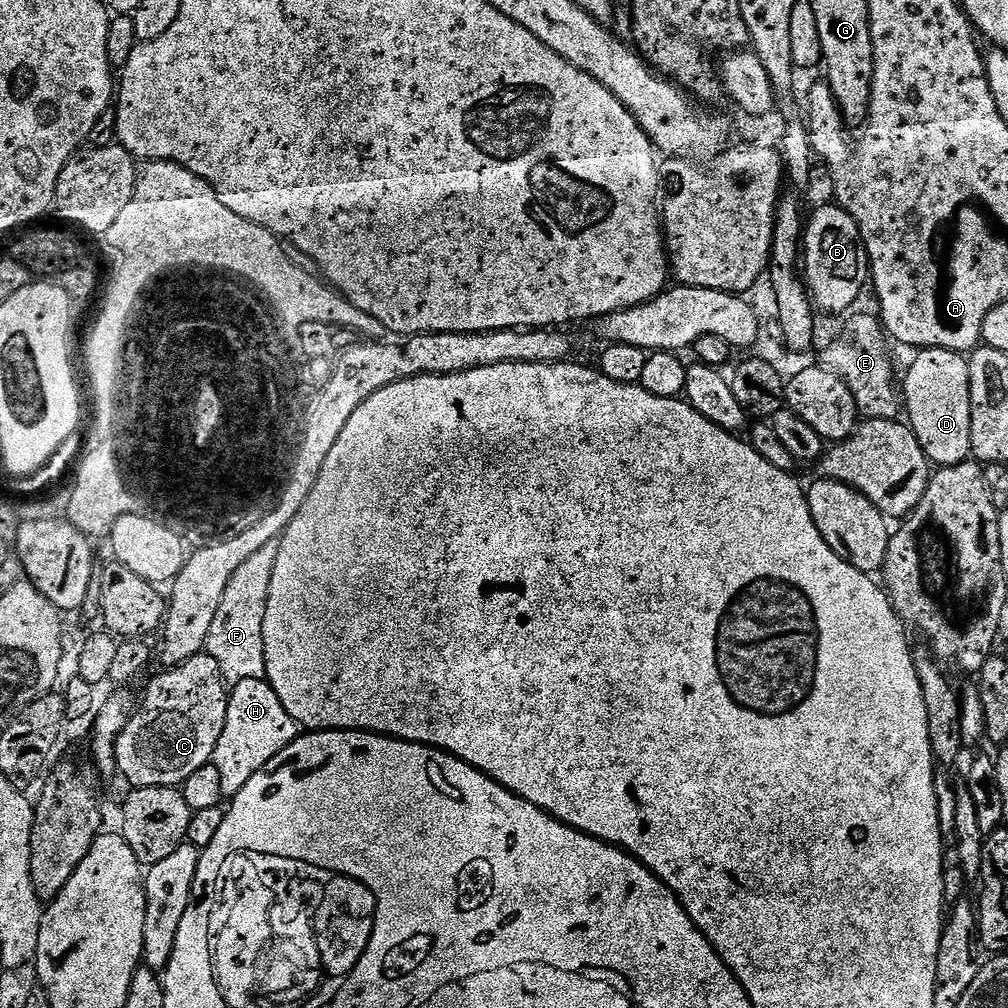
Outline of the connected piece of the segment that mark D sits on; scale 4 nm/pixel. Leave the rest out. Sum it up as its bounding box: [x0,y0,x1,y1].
[902,348,972,465]

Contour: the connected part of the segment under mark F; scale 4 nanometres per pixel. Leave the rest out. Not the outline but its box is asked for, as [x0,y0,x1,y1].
[206,543,279,685]

